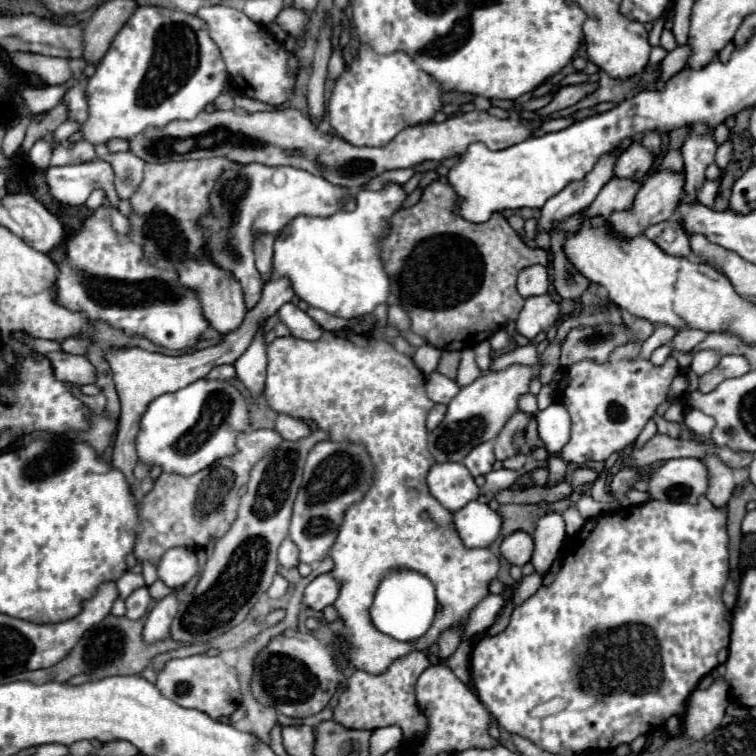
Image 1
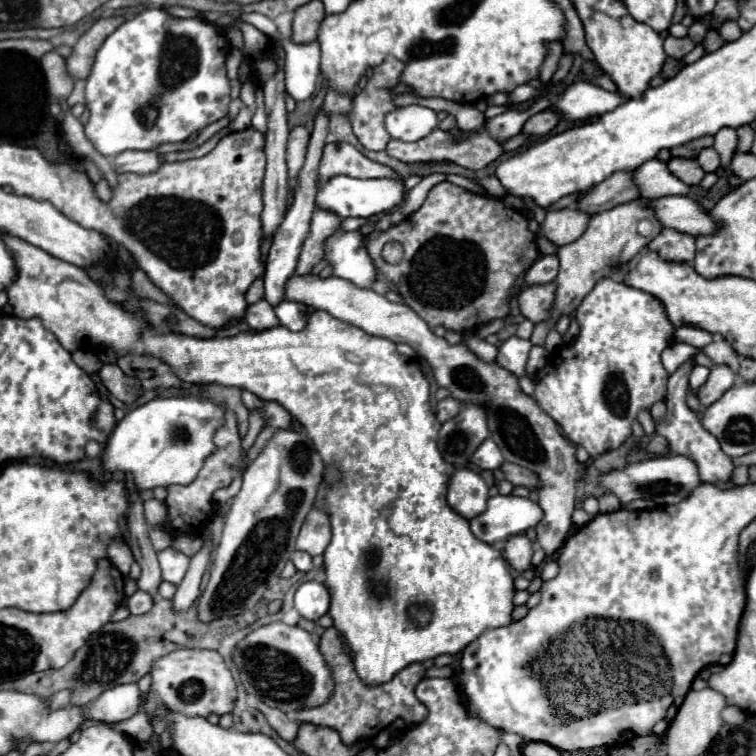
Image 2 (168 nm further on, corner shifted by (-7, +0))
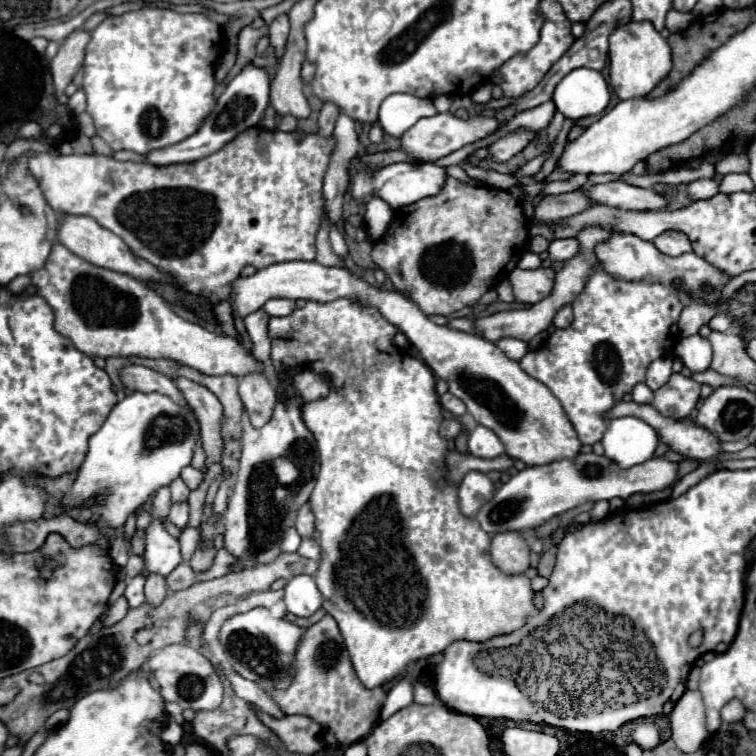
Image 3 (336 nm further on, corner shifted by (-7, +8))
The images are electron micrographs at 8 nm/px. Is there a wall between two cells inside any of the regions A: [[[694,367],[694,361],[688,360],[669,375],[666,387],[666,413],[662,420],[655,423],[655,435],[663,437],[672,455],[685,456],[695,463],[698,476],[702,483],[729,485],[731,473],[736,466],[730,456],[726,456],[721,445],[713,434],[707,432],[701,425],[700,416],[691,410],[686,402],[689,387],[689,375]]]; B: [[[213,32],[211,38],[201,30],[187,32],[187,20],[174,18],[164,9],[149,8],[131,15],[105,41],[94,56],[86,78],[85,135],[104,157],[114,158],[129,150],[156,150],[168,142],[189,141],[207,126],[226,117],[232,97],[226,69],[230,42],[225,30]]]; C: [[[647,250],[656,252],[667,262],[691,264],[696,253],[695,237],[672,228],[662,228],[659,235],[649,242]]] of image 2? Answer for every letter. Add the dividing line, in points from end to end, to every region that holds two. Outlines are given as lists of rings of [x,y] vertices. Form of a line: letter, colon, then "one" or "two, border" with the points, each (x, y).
A: one
B: one
C: one

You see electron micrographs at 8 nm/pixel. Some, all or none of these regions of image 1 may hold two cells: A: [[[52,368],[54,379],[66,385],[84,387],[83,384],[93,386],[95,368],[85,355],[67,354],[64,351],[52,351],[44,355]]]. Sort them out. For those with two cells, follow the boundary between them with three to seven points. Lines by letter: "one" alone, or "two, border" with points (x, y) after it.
A: one

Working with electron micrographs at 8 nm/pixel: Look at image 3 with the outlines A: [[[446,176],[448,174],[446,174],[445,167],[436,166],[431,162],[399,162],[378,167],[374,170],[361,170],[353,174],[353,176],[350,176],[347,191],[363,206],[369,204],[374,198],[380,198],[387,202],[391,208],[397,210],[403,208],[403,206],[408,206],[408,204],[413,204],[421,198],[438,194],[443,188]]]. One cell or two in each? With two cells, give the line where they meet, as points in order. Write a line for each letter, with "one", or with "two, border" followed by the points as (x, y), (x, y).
A: one

